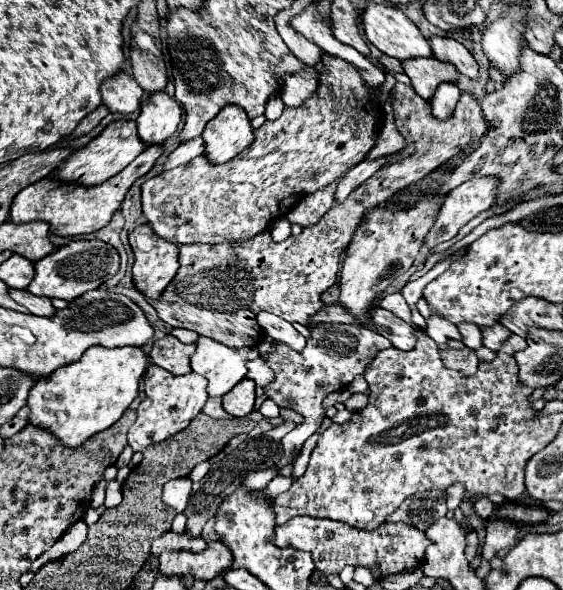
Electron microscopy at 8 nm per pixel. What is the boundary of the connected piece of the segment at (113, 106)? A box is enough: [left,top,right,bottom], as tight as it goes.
[100,70,144,116]

